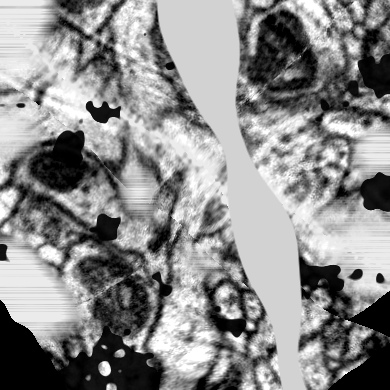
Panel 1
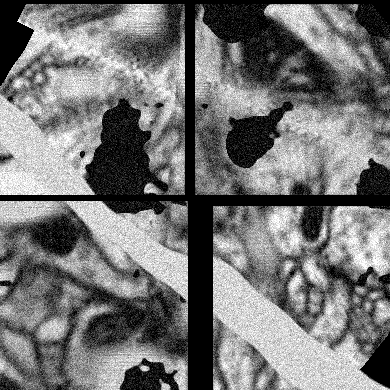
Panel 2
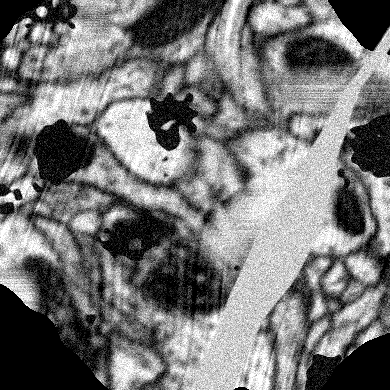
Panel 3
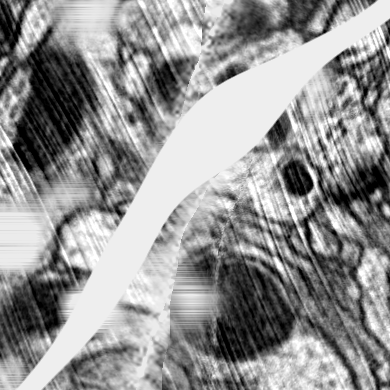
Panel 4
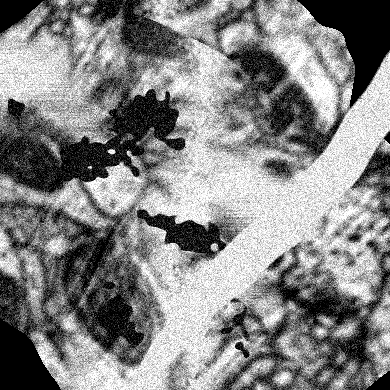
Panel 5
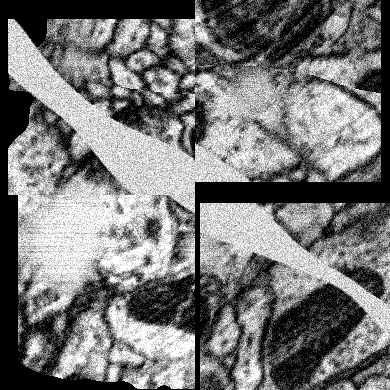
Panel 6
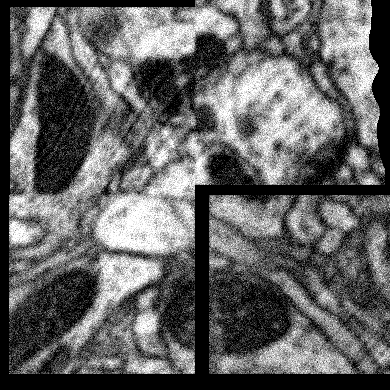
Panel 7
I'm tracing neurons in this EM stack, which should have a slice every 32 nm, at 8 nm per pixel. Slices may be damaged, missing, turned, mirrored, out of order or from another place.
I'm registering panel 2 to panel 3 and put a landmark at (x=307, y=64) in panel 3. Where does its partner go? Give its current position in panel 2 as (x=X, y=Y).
(x=258, y=48)

